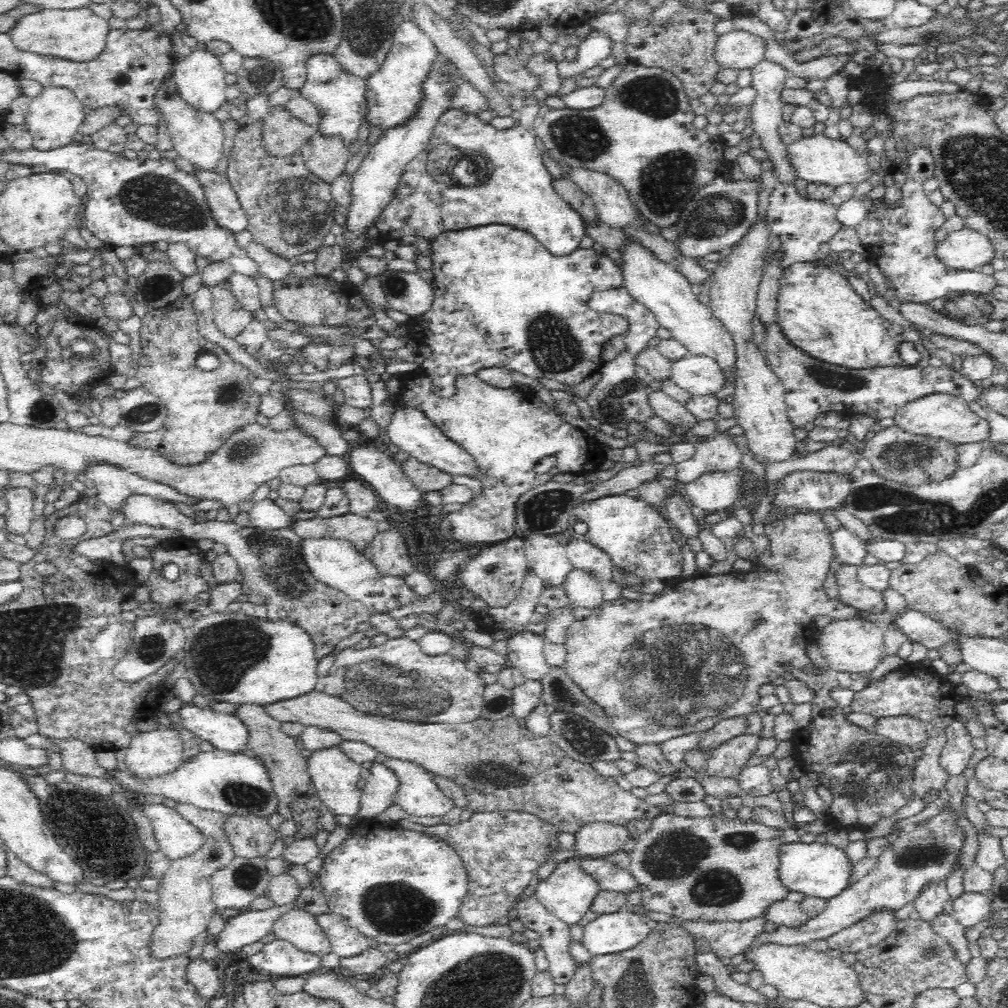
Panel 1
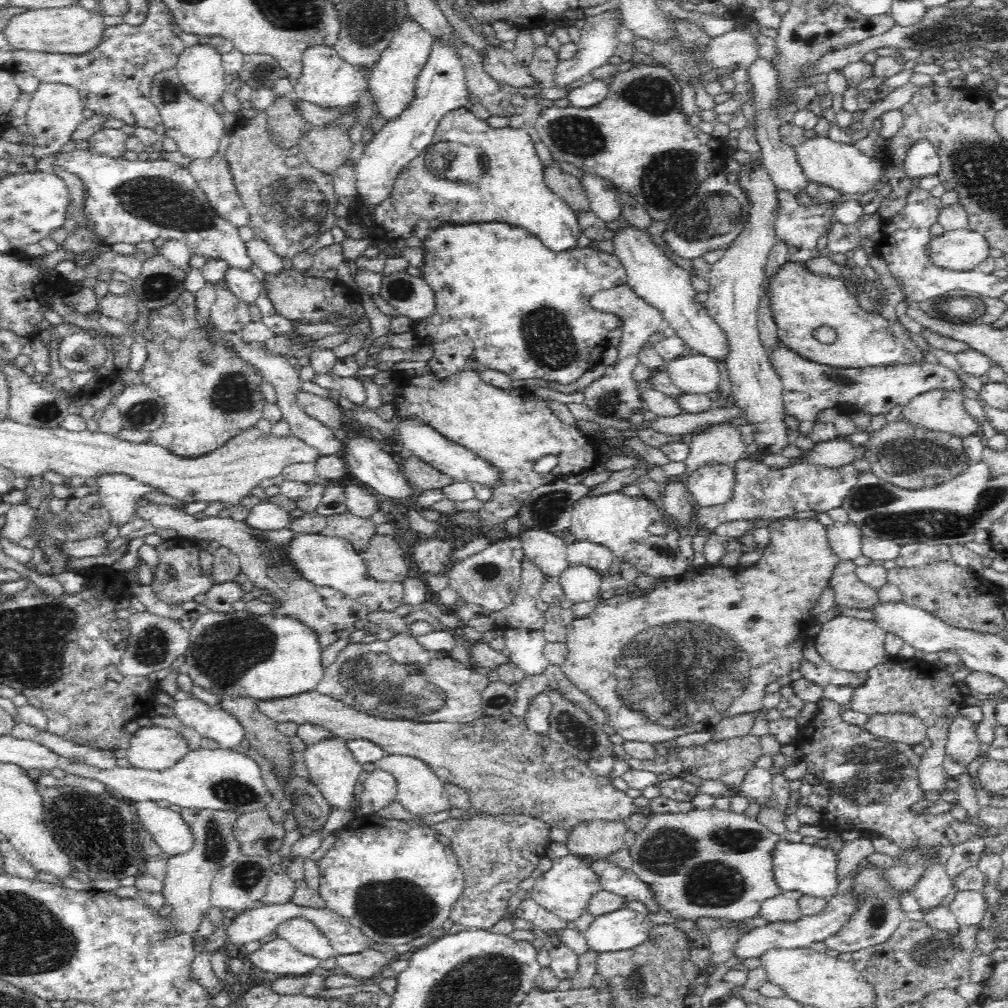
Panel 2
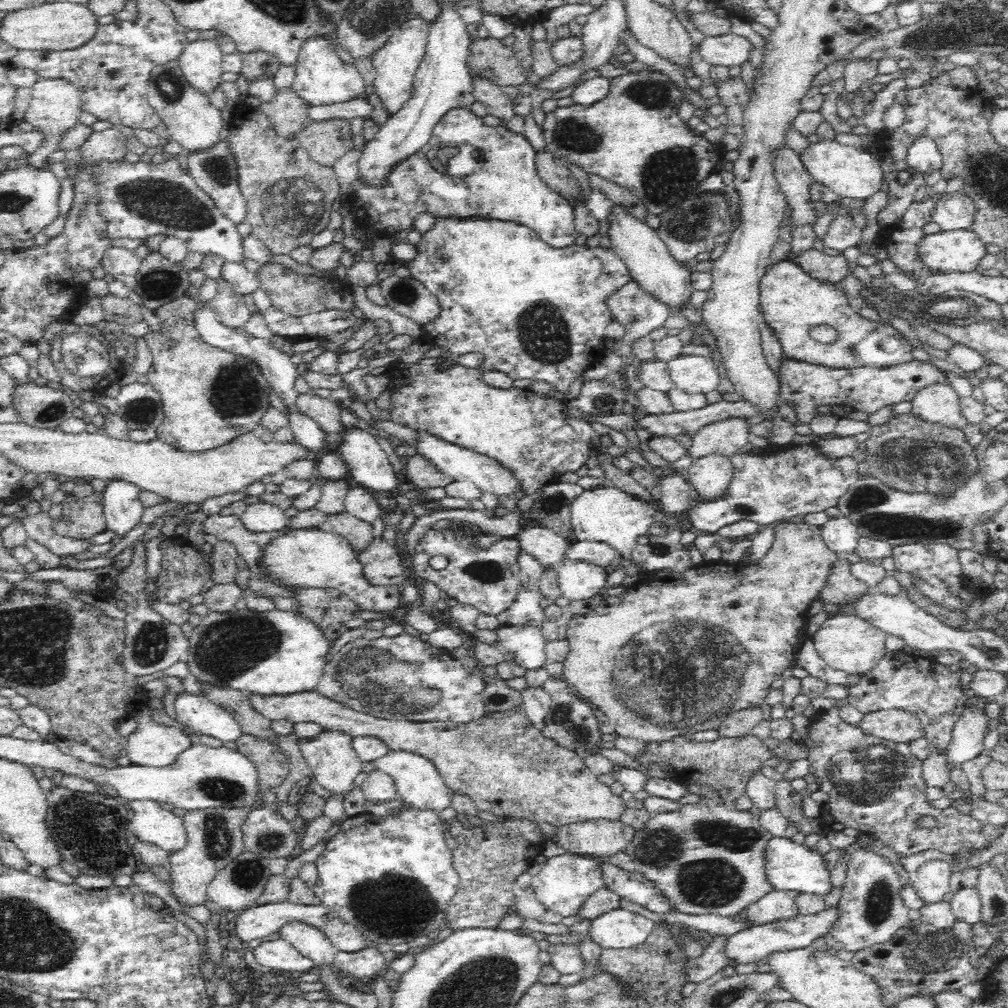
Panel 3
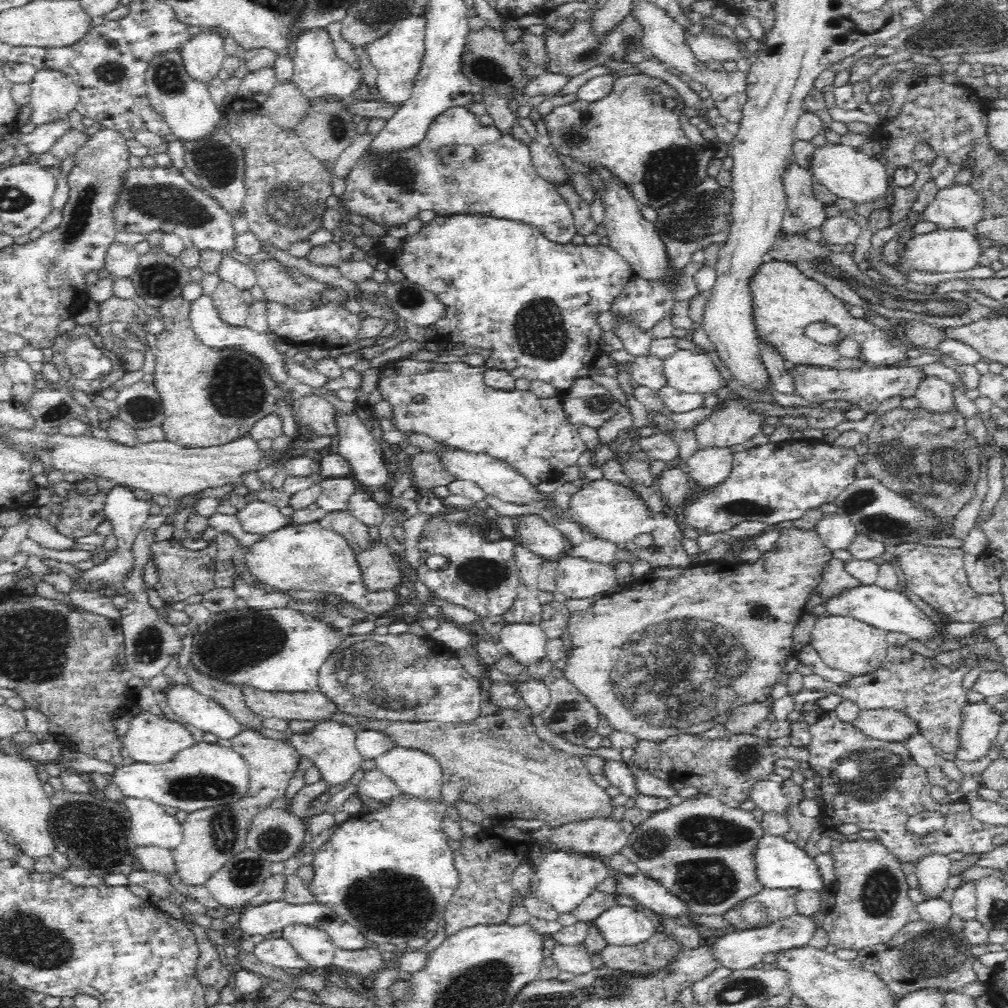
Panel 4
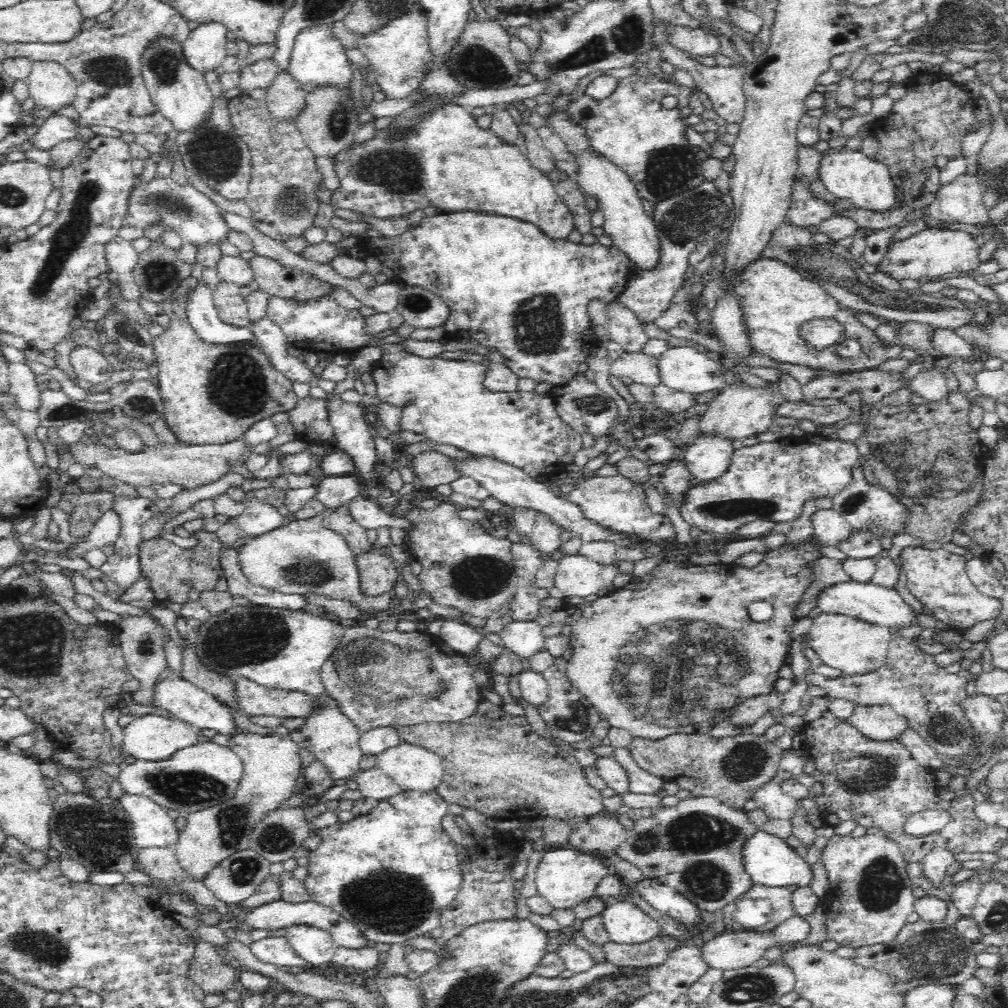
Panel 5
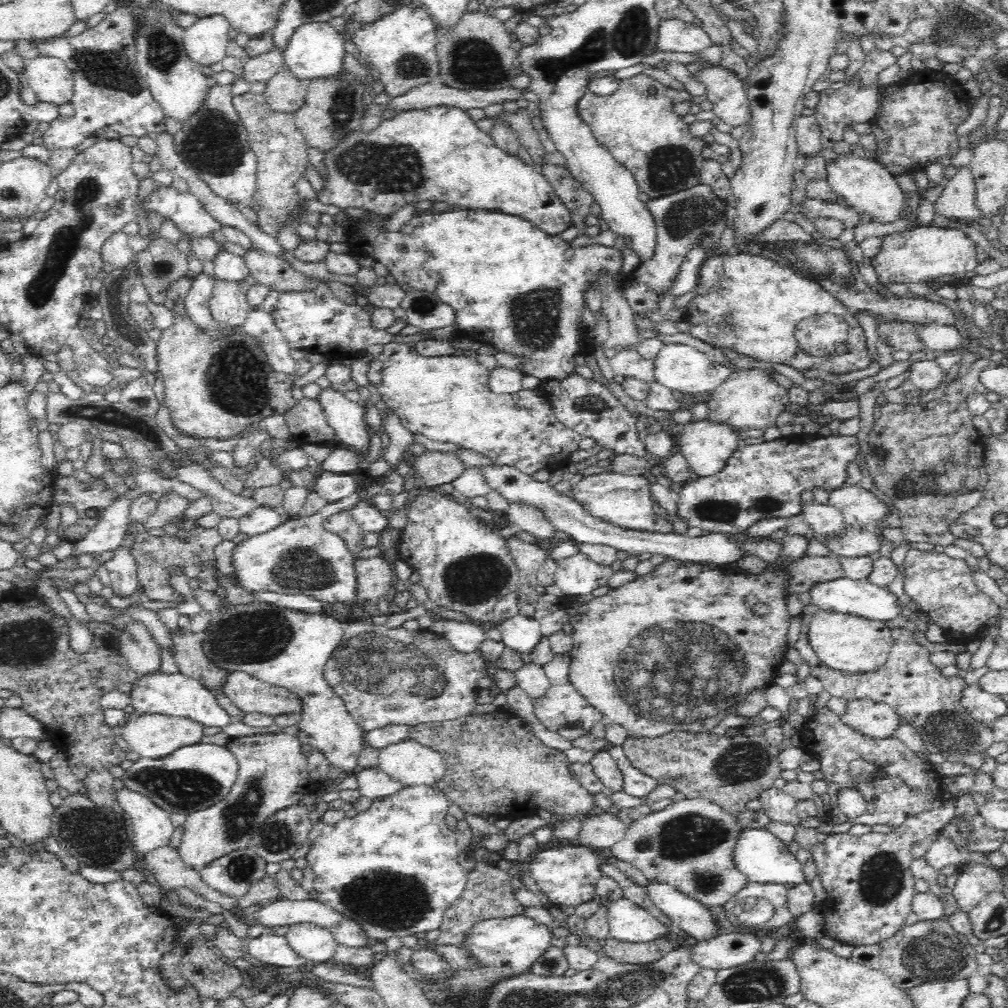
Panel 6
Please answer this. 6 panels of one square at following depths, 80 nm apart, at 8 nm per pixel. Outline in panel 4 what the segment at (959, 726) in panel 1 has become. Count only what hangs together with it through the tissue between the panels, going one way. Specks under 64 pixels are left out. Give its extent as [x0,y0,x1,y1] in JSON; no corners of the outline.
[956,701,1004,762]

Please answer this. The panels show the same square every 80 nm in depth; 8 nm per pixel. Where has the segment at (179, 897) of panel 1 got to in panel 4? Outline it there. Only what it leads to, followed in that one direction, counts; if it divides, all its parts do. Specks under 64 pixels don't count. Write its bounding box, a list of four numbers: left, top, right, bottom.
[172,730,301,888]

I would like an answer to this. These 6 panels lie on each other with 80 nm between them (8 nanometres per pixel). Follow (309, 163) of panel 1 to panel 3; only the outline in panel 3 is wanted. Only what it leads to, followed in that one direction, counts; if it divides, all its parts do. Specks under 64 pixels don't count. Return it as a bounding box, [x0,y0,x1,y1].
[297,119,353,168]

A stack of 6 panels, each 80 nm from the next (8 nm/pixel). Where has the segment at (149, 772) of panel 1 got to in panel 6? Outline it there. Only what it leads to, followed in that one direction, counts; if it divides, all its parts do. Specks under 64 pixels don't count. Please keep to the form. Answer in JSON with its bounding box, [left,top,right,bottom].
[122,713,204,759]

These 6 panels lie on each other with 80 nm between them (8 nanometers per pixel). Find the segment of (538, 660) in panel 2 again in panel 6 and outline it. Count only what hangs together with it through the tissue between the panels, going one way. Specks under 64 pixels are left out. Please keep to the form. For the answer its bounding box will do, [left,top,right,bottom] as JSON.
[499,614,542,654]

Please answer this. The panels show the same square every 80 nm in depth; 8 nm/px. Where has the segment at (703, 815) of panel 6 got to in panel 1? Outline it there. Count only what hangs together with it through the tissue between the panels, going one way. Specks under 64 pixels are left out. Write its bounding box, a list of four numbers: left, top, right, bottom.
[627,813,789,922]

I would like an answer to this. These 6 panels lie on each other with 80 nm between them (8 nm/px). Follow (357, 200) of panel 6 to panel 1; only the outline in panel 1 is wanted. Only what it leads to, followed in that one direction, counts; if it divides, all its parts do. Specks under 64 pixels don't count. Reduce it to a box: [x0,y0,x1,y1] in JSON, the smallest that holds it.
[374,110,587,257]

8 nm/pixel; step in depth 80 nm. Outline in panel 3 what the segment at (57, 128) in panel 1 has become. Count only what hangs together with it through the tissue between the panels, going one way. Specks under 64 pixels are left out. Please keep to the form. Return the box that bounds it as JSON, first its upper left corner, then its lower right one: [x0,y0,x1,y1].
[25,78,83,168]

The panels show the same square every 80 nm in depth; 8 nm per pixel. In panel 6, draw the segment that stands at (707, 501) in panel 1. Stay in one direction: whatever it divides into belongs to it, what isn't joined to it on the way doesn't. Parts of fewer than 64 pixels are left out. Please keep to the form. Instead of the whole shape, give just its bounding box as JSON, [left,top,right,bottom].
[679,418,739,478]

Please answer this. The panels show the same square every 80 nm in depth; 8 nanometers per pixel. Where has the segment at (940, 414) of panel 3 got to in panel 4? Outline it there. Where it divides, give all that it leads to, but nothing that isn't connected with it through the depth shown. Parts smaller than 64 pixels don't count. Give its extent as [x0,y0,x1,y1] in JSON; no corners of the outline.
[916,375,954,414]

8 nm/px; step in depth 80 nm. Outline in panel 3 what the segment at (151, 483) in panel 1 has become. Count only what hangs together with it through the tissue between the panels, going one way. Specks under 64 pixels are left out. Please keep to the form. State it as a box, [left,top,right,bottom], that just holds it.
[101,480,145,538]

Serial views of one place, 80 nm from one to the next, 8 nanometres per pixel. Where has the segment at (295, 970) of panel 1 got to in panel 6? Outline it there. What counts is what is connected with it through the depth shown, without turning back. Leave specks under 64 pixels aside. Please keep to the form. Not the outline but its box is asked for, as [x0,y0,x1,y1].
[248,934,308,970]

